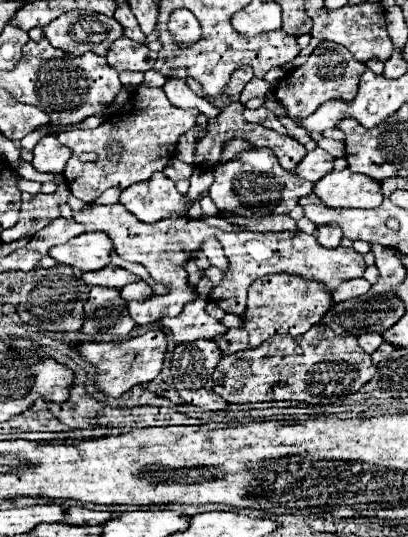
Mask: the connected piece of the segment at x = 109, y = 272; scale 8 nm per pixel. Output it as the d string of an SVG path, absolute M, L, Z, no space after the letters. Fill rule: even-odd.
M104 268L104 270L98 270L98 272L86 272L82 274L82 280L86 280L86 284L90 286L108 286L108 288L118 288L122 290L126 284L130 282L138 282L140 276L128 272L128 270L122 270L122 268Z

